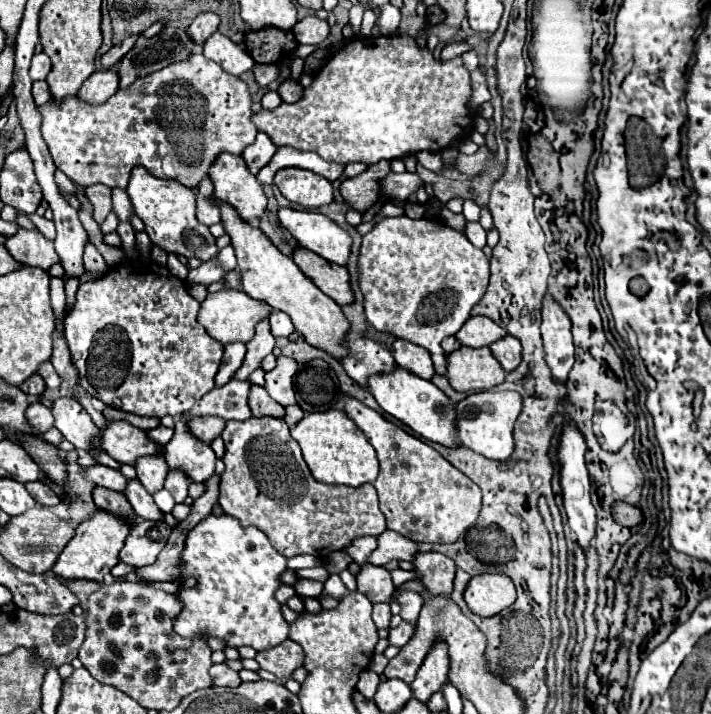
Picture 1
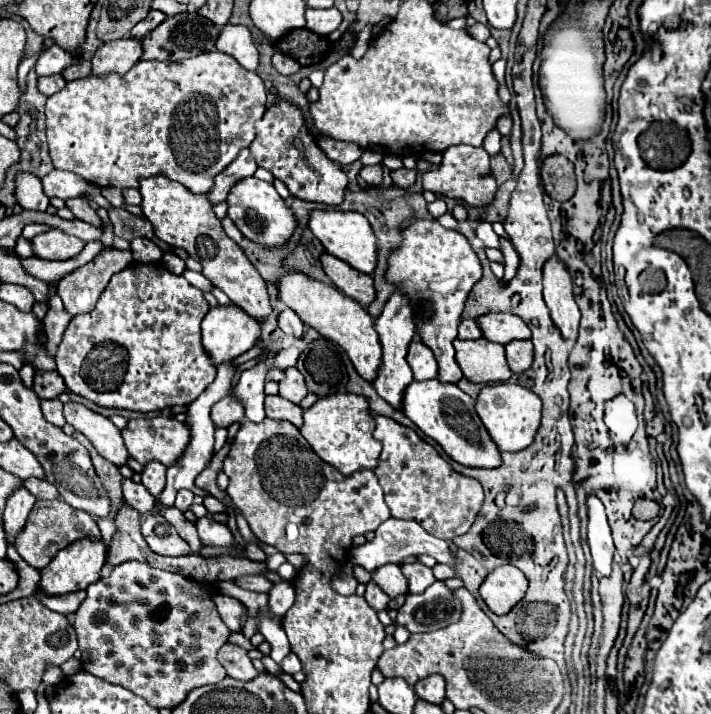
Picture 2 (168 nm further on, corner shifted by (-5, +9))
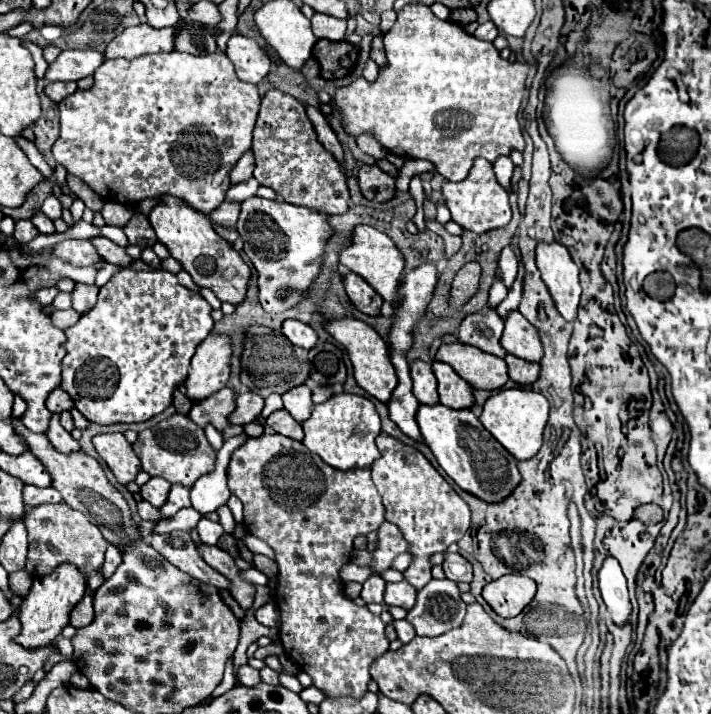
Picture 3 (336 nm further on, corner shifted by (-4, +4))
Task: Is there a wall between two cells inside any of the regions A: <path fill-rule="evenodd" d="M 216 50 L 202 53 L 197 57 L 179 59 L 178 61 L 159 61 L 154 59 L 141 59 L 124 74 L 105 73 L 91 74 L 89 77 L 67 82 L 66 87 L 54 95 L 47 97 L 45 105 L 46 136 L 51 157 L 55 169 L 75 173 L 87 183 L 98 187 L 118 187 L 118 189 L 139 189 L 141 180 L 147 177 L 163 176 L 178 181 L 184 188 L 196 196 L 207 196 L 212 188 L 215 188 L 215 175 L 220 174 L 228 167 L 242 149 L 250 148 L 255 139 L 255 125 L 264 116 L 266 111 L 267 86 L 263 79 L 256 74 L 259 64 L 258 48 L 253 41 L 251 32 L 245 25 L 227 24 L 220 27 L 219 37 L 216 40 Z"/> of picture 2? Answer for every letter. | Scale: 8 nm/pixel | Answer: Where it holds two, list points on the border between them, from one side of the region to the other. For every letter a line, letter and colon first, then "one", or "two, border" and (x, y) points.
A: two, border (216, 50), (222, 50), (229, 54), (243, 68), (254, 72)

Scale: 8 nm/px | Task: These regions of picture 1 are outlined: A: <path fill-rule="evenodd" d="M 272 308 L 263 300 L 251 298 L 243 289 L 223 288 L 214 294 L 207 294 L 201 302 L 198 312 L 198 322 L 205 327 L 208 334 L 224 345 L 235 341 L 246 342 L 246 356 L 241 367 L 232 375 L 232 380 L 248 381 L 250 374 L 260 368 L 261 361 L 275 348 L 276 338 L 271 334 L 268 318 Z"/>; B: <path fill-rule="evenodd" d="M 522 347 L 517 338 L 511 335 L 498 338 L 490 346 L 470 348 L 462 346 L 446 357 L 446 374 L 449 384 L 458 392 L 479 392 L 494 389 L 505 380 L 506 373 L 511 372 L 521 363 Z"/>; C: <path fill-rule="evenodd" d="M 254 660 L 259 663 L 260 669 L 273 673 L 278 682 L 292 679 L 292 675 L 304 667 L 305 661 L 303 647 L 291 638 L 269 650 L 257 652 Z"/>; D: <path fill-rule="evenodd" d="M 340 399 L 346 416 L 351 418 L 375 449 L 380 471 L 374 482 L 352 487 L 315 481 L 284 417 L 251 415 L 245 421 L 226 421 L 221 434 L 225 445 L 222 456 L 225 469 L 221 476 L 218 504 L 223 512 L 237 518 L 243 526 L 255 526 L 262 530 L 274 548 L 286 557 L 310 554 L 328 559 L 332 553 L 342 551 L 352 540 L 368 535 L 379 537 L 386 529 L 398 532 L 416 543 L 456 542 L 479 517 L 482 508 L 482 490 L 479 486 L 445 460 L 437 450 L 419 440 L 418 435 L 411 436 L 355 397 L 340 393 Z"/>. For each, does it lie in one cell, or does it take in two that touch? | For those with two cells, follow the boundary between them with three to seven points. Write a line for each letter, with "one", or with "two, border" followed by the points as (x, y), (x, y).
A: two, border (267, 319), (264, 318), (255, 327), (251, 339), (246, 342)
B: two, border (488, 346), (490, 352), (505, 373)
C: one
D: two, border (372, 483), (371, 485), (376, 491), (378, 505), (384, 516), (387, 528)

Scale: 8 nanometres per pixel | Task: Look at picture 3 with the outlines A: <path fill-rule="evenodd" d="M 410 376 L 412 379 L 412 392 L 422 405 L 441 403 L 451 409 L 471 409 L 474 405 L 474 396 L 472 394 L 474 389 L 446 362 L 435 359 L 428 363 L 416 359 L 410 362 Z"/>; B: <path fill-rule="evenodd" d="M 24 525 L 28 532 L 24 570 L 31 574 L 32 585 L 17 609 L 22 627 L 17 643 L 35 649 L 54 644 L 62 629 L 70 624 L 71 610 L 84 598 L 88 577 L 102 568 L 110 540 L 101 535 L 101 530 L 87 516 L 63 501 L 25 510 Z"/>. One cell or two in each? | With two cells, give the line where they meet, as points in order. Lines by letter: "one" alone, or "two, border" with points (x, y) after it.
A: two, border (430, 363), (437, 383), (439, 402)
B: two, border (88, 576), (70, 562), (64, 562), (57, 565), (46, 576), (32, 579)

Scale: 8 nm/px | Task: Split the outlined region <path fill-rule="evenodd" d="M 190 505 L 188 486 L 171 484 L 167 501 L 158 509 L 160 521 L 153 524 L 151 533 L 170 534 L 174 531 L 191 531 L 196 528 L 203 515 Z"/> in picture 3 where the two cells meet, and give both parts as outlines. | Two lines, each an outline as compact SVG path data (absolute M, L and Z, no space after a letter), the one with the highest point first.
M178 483L171 484L167 501L158 509L160 519L165 520L166 518L172 517L178 510L182 510L190 505L190 489L188 489L188 486Z
M188 506L178 510L172 517L155 522L151 528L151 533L170 534L174 531L191 531L196 528L201 517L203 515L197 512L193 506Z

